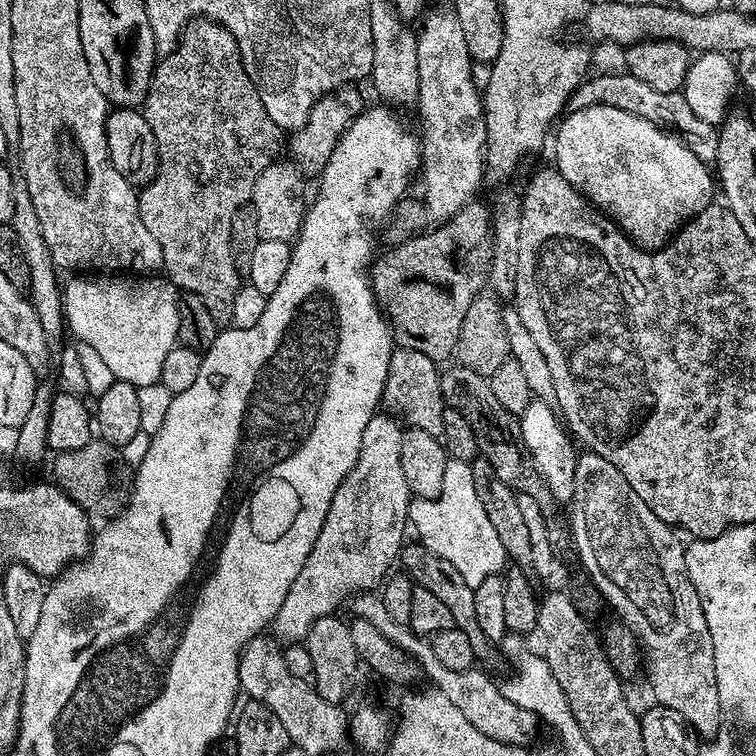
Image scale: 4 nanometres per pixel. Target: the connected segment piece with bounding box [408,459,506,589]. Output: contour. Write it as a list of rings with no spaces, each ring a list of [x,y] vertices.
[[[449,459],[446,478],[442,478],[442,494],[429,500],[413,499],[408,506],[408,523],[411,531],[416,531],[415,539],[450,562],[474,589],[482,586],[487,576],[497,575],[505,567],[506,553],[474,490],[474,474],[469,461]]]

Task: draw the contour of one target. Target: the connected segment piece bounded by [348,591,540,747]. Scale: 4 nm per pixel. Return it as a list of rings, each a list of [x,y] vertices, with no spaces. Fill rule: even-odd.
[[[362,592],[355,593],[348,602],[349,613],[352,616],[360,616],[364,621],[373,623],[378,632],[388,641],[393,641],[396,646],[403,649],[405,653],[413,657],[419,665],[421,673],[428,682],[446,695],[453,708],[461,711],[462,716],[480,733],[494,741],[503,744],[525,747],[529,745],[540,727],[540,719],[530,710],[525,710],[517,703],[510,702],[504,695],[503,689],[494,684],[491,678],[477,667],[470,667],[466,671],[449,670],[435,657],[431,641],[424,636],[418,635],[409,626],[396,624],[384,607],[384,602],[379,593]]]

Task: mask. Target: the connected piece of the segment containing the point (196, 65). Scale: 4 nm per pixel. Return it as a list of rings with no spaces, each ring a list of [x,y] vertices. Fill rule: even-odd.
[[[207,18],[188,21],[176,49],[168,56],[159,57],[142,111],[146,122],[150,122],[150,130],[154,130],[160,159],[156,177],[138,192],[142,222],[158,238],[158,246],[162,246],[167,279],[180,292],[202,298],[217,326],[231,325],[234,294],[238,294],[242,274],[236,269],[236,257],[232,254],[230,226],[236,209],[252,200],[252,189],[258,178],[263,177],[266,166],[273,164],[279,157],[276,155],[282,152],[281,129],[266,114],[262,98],[240,62],[234,34],[217,20]]]

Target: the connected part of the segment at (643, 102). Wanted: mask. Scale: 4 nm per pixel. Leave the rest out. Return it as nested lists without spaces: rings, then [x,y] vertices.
[[[608,72],[605,76],[592,74],[583,84],[577,86],[572,97],[568,99],[567,107],[575,110],[595,104],[618,106],[618,110],[630,110],[630,114],[638,114],[650,122],[659,124],[661,128],[679,136],[687,148],[694,150],[694,154],[703,164],[715,165],[720,137],[717,125],[698,118],[698,115],[691,110],[683,91],[653,90],[647,82],[641,82],[639,78],[627,74],[621,74],[621,76],[616,72]]]

